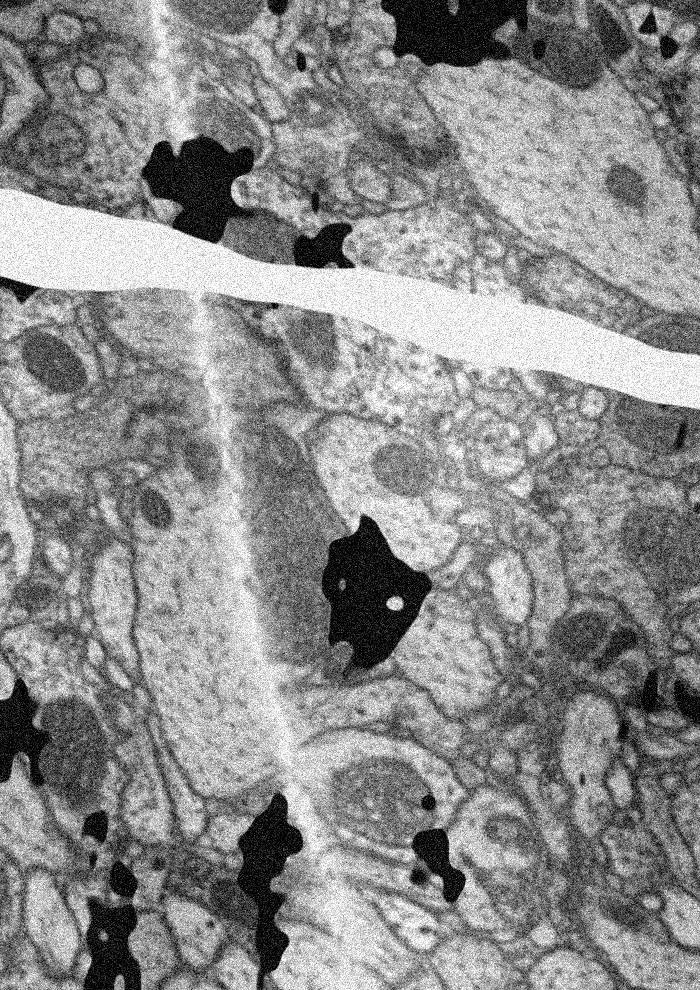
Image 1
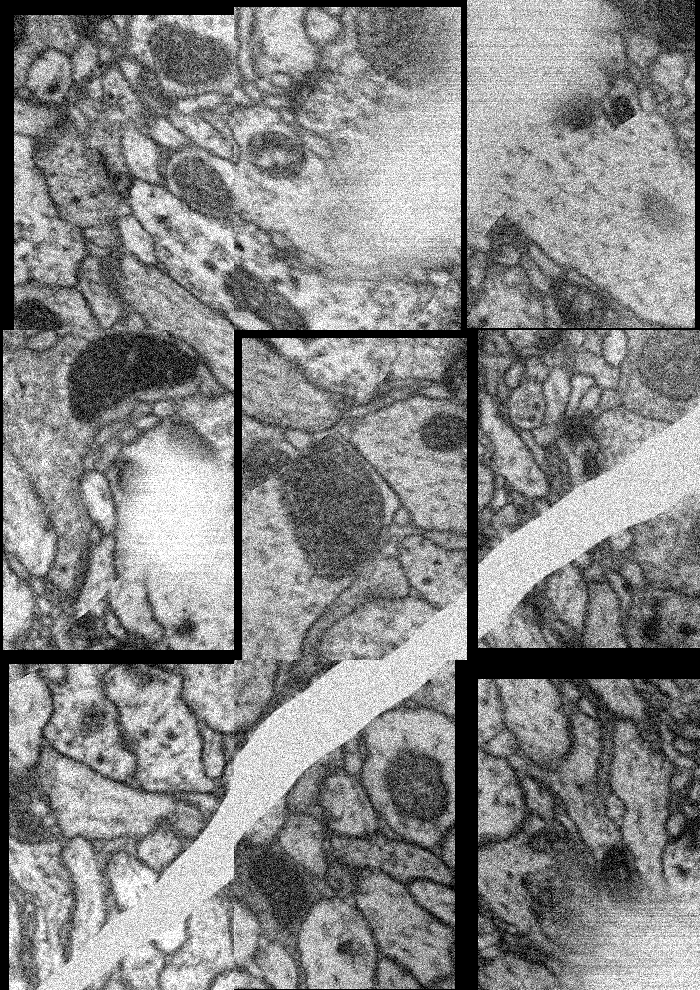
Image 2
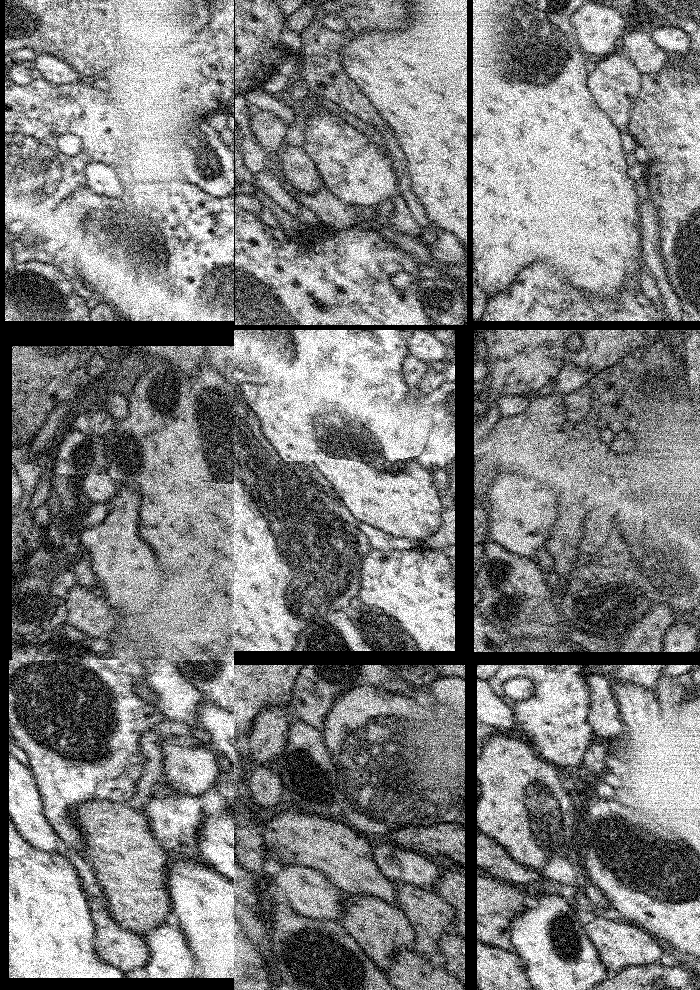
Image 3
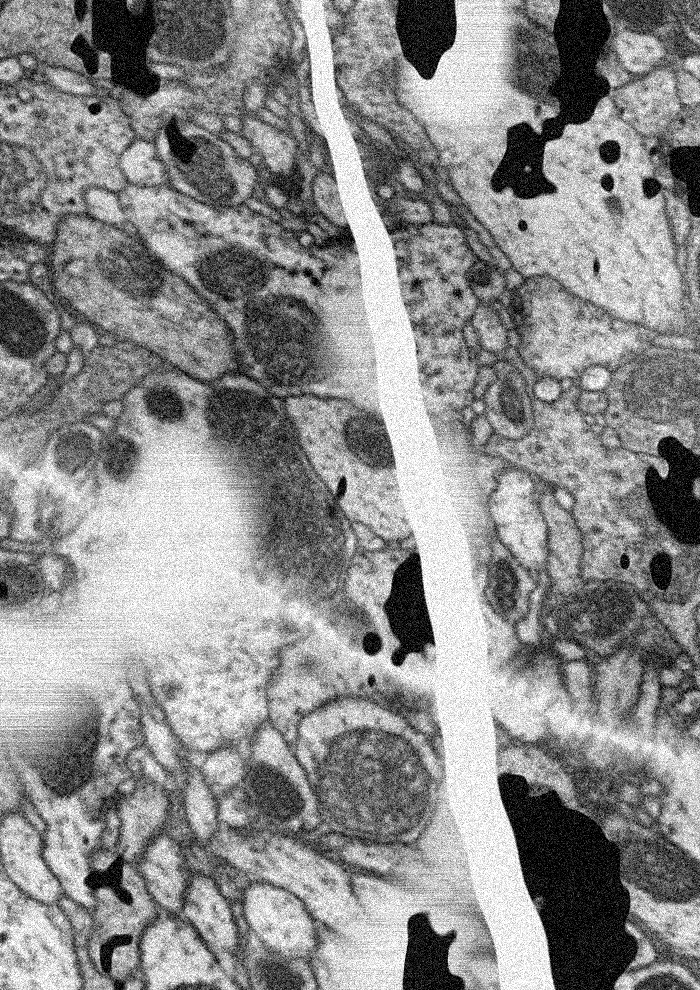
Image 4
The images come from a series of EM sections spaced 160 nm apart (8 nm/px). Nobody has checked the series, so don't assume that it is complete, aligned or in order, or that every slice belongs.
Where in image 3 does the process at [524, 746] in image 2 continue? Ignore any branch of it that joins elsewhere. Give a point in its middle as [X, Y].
[416, 588]

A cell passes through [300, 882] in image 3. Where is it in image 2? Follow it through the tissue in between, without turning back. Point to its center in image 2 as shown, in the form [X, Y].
[341, 960]

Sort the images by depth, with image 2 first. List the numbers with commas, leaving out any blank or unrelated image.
2, 1, 4, 3

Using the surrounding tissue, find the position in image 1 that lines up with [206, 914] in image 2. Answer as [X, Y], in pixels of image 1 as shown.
[157, 944]

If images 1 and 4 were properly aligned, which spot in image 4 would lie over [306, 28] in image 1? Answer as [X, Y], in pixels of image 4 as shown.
[288, 57]

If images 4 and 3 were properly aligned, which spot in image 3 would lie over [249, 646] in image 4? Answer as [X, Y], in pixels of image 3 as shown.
[278, 631]

